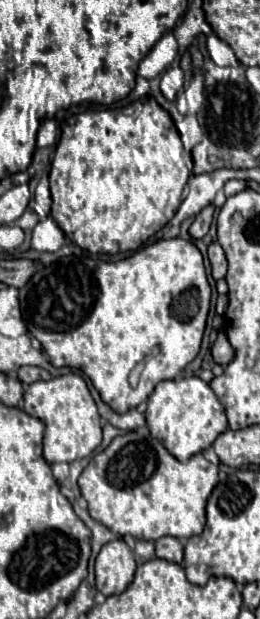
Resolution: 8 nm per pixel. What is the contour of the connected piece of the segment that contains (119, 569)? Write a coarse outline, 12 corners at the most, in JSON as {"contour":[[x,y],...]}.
{"contour":[[110,541],[96,557],[96,587],[118,595],[134,579],[134,553]]}

